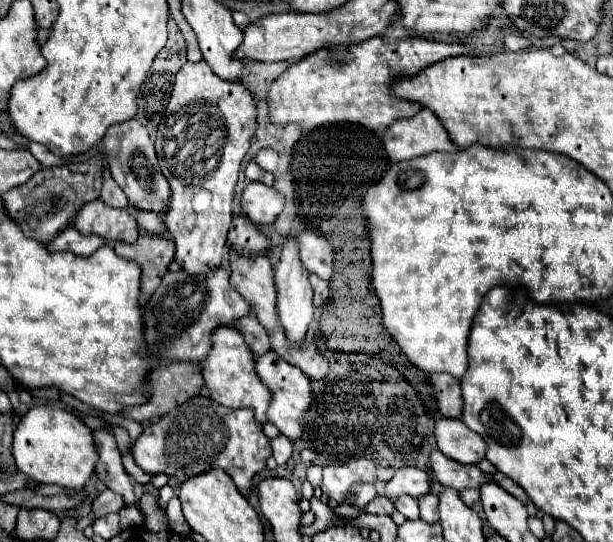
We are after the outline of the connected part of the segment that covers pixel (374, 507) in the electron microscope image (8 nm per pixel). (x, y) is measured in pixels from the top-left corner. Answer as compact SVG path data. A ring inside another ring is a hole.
M374 497L366 507L364 507L364 511L366 513L386 513L386 515L390 515L392 511L394 511L394 505L392 505L392 501L388 499L388 497Z

